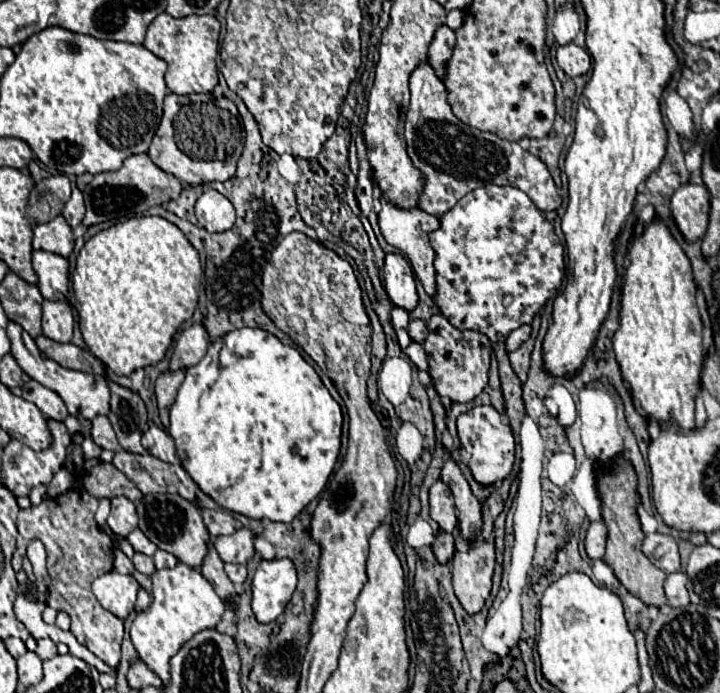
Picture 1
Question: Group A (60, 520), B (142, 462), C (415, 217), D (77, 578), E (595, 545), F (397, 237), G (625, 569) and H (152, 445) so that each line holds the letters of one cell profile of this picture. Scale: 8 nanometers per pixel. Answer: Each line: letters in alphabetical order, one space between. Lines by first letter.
A D
B
C F
E
G
H

